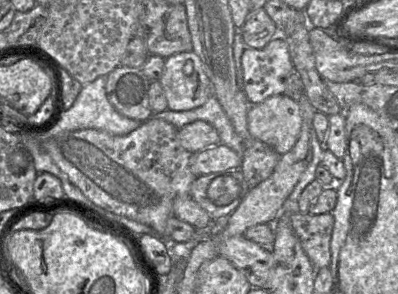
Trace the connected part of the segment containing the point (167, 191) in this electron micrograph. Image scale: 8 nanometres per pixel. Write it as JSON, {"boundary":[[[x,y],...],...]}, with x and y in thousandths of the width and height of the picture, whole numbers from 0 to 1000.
{"boundary":[[[374,401],[319,459],[286,459],[246,439],[201,439],[156,449],[106,476],[111,514],[161,585],[176,619],[206,656],[269,718],[364,762],[410,813],[415,830],[440,830],[425,806],[420,755],[437,735],[435,684],[445,667],[477,667],[477,639],[495,605],[477,578],[482,524],[465,510],[447,473],[447,439],[420,412]]]}

